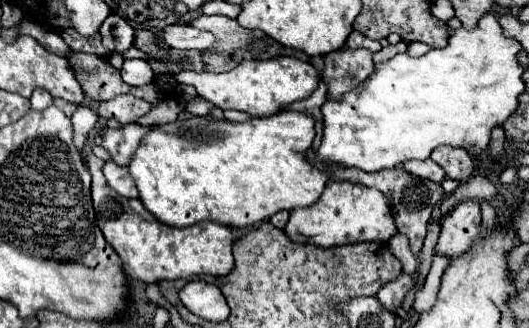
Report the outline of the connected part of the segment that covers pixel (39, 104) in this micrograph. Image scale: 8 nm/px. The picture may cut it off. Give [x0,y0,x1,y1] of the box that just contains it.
[31,88,53,110]

